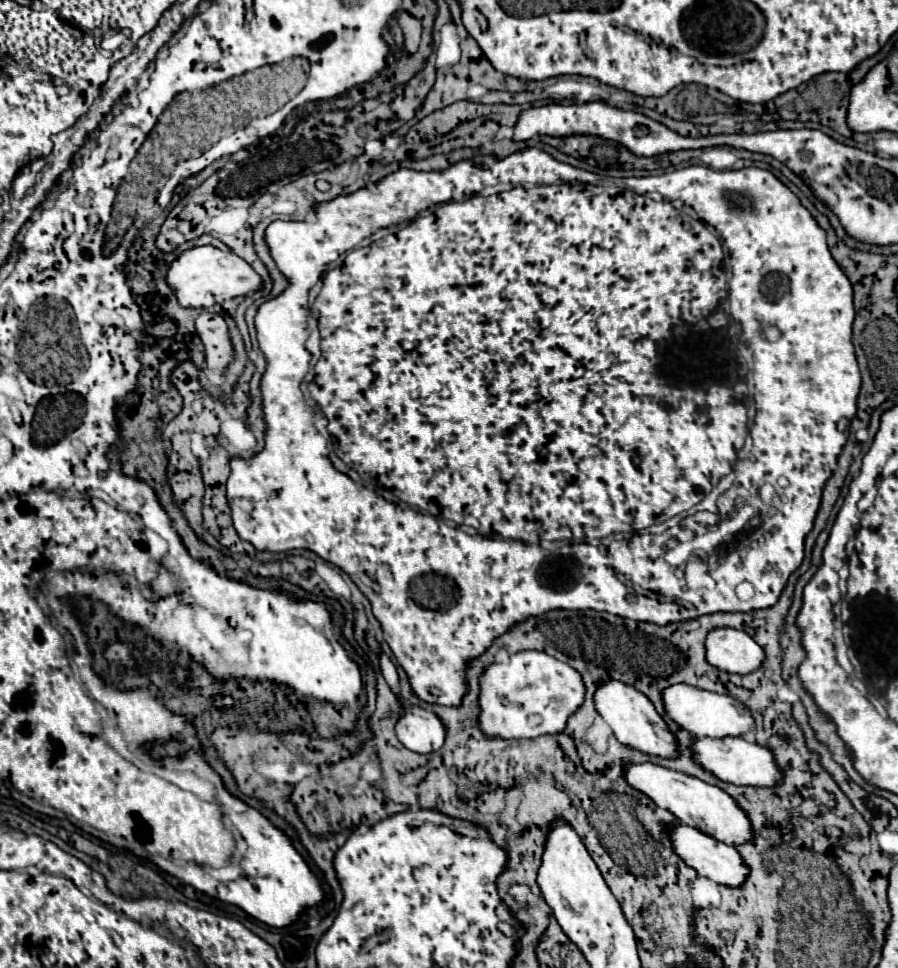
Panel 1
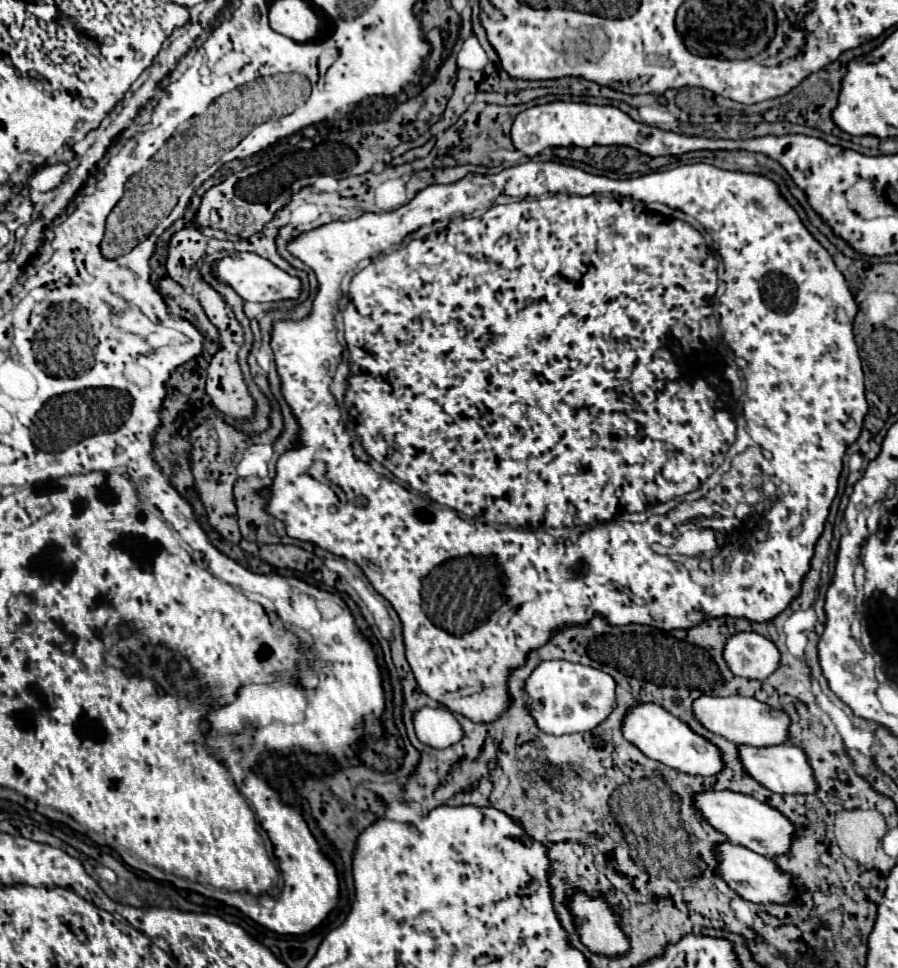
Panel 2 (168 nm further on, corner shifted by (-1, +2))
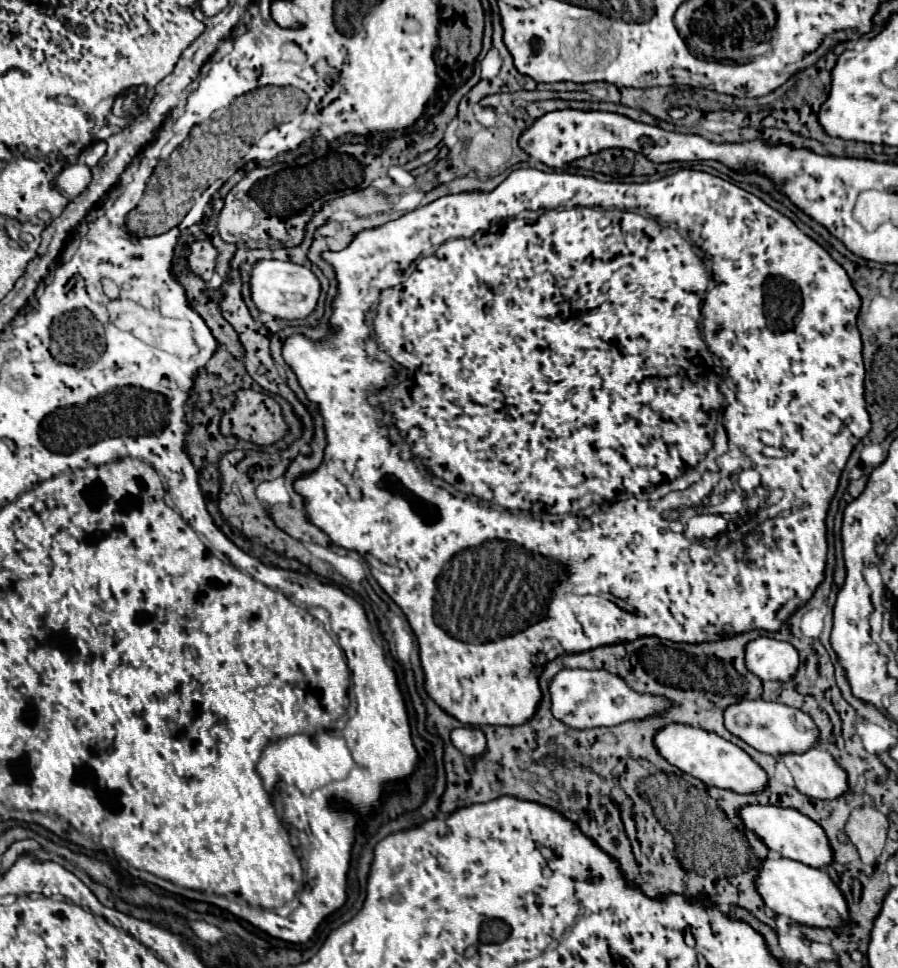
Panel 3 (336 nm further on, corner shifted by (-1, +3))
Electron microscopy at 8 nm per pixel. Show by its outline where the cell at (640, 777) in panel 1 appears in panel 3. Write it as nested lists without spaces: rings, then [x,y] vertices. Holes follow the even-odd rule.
[[[744,806],[740,812],[748,830],[756,832],[770,852],[802,862],[812,868],[826,868],[834,860],[834,850],[830,850],[830,842],[822,826],[818,826],[812,818],[800,814],[794,808],[778,808],[778,806]]]

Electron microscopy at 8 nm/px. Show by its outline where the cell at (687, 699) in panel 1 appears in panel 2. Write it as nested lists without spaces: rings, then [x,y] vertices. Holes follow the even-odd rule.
[[[700,695],[692,703],[694,717],[712,733],[722,735],[724,739],[736,745],[752,745],[752,747],[766,747],[786,743],[788,739],[788,725],[790,719],[784,711],[774,711],[766,703],[760,703],[752,697],[714,697],[714,695]]]

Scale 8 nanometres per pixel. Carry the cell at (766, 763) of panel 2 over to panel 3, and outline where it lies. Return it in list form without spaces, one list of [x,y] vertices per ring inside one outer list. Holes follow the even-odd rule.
[[[822,746],[810,748],[804,754],[786,754],[784,762],[794,776],[796,788],[810,798],[832,800],[848,790],[846,770]]]

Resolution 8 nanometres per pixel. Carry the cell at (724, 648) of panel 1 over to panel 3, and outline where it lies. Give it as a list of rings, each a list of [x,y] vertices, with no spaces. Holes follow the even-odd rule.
[[[760,636],[746,646],[746,666],[762,680],[788,682],[798,670],[798,650],[772,636]]]

